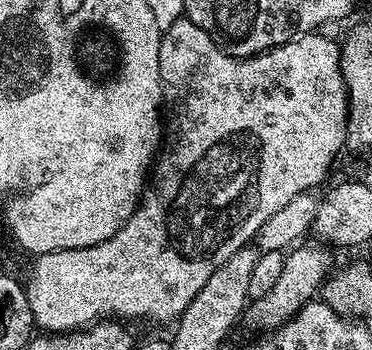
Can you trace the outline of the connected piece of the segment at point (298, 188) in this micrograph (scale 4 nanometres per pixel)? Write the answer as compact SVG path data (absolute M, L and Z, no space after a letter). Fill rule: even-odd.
M180 17L172 25L162 30L160 40L160 80L162 81L162 105L164 107L164 133L156 161L148 175L148 181L138 200L138 206L130 219L108 240L92 244L89 248L72 248L60 252L37 255L24 277L24 289L28 296L28 308L32 308L34 325L39 331L50 334L69 334L75 330L85 330L95 322L103 320L127 320L143 318L146 322L177 323L178 317L192 304L192 296L208 284L208 276L257 235L260 224L268 220L278 209L284 208L288 200L297 194L317 191L318 185L330 174L330 165L338 153L342 154L346 141L347 97L346 86L342 82L339 62L339 43L325 38L322 32L311 32L295 36L282 46L273 46L263 54L253 54L251 58L234 58L226 54L204 32L196 28L188 17Z

